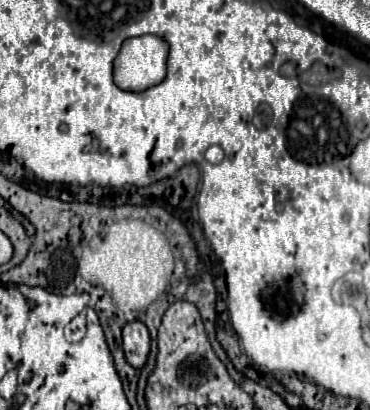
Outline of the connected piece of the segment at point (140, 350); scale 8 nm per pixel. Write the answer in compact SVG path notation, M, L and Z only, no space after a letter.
M135 320L123 328L123 350L125 350L127 362L133 368L145 366L149 350L151 350L151 338L149 338L149 330L143 322Z

